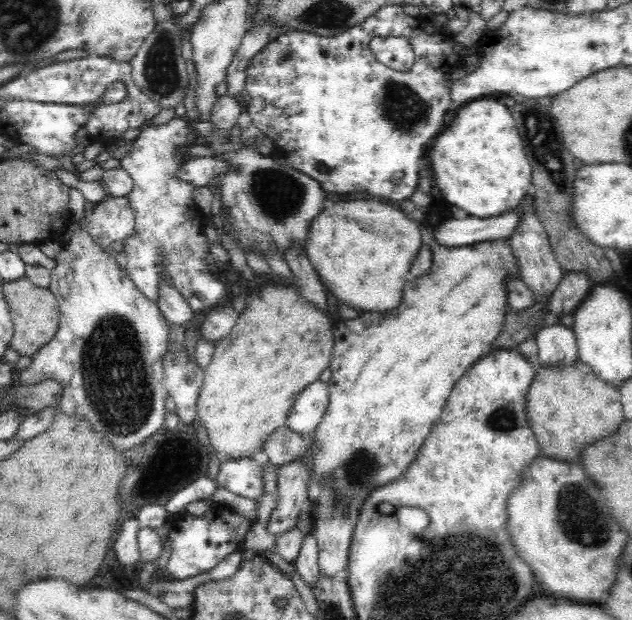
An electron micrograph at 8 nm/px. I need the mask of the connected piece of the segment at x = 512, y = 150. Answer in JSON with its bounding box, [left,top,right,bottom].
[428,96,532,218]

